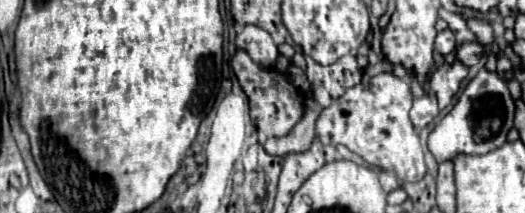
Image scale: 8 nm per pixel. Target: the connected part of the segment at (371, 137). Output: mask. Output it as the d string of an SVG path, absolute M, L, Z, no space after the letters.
M378 74L368 82L348 88L344 96L324 108L316 122L316 134L322 144L344 144L370 166L392 172L402 182L418 182L426 174L426 164L420 138L408 118L410 106L410 86L394 74Z

